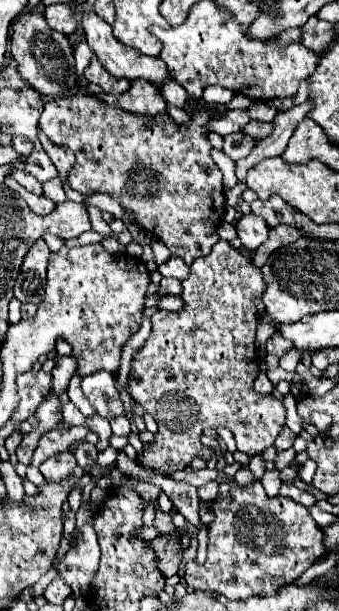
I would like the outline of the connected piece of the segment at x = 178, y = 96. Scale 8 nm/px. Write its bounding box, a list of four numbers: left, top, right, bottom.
[157,80,187,108]

